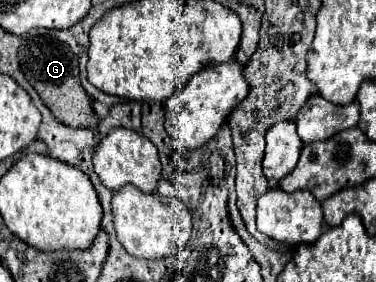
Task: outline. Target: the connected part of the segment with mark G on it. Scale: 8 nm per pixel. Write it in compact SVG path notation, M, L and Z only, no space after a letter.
M32 36L20 48L20 66L32 82L34 90L42 98L42 102L52 110L58 122L78 128L94 130L98 126L98 116L92 108L92 98L80 84L80 70L78 70L78 56L70 50L68 44L52 38L52 36Z

